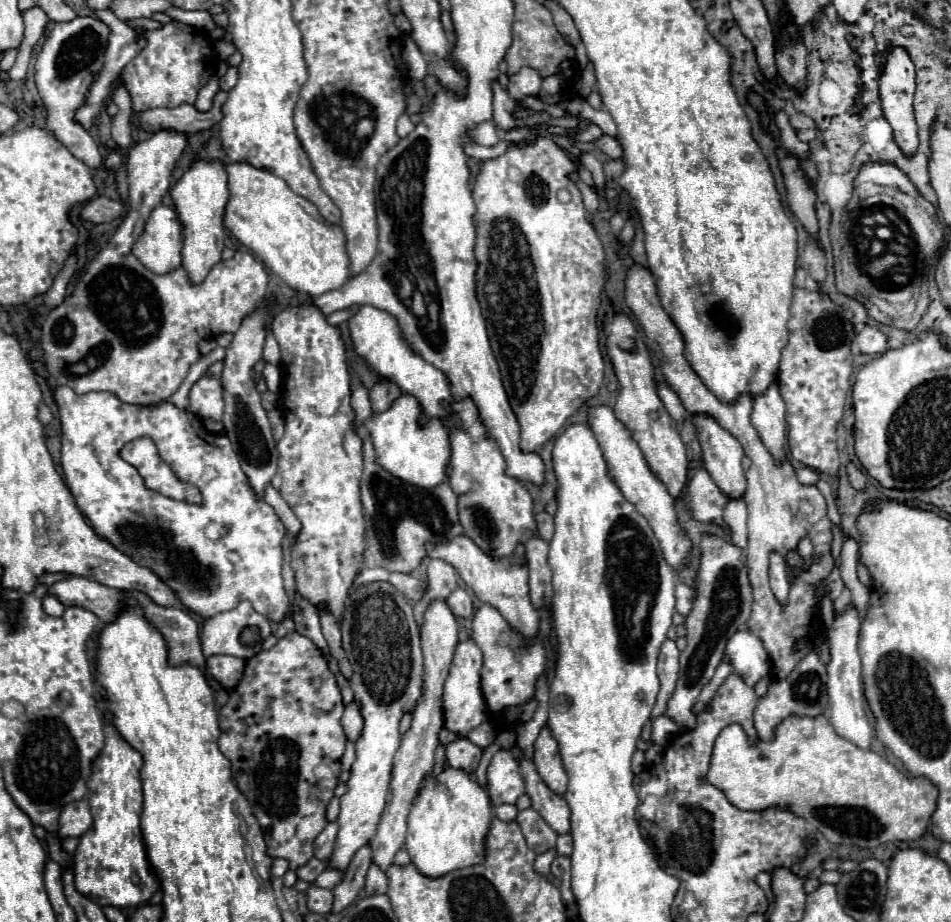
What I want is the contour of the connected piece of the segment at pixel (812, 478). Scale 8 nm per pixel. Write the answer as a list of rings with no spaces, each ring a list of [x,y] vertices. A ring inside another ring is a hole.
[[[796,466],[796,478],[802,484],[816,484],[818,482],[818,474],[812,468],[806,468],[806,466]]]

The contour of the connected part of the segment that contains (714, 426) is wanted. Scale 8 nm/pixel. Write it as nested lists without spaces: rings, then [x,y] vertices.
[[[692,416],[692,422],[696,426],[698,440],[700,440],[700,446],[702,446],[704,466],[710,472],[712,480],[718,484],[718,488],[722,490],[724,496],[728,496],[728,498],[742,498],[746,494],[746,476],[744,476],[744,470],[742,470],[744,450],[742,450],[740,442],[732,434],[728,434],[724,428],[720,428],[718,422],[712,420],[712,418]]]

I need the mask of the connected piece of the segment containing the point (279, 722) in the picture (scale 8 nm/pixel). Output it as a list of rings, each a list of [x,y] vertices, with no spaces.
[[[298,632],[280,638],[274,648],[250,658],[240,684],[230,690],[228,702],[220,708],[220,752],[232,762],[238,788],[254,804],[268,854],[272,858],[286,858],[290,870],[304,866],[314,856],[314,838],[328,824],[326,806],[334,796],[340,756],[346,746],[346,734],[340,726],[342,712],[344,704],[334,674],[328,670],[320,650]]]

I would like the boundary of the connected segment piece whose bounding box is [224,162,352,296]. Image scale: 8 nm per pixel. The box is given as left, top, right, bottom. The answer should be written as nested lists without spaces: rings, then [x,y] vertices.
[[[246,162],[228,164],[228,184],[230,184],[230,198],[226,204],[224,226],[246,246],[250,248],[264,264],[280,276],[298,296],[322,296],[328,290],[338,290],[344,282],[352,276],[350,274],[350,260],[346,254],[346,238],[342,226],[326,222],[318,208],[308,202],[306,198],[294,194],[288,184],[274,176],[270,170],[256,170]]]

